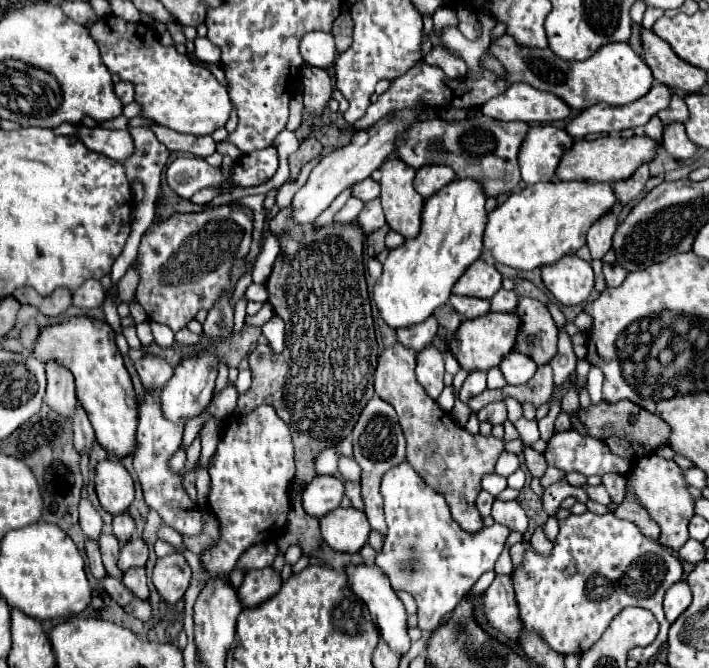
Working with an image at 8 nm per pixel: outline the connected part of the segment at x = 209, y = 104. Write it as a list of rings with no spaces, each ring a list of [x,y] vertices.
[[[109,14],[101,18],[101,24],[89,28],[89,32],[99,44],[109,72],[119,74],[121,80],[131,80],[135,84],[135,100],[143,106],[143,118],[193,136],[213,134],[229,120],[233,104],[229,100],[227,88],[219,84],[209,70],[193,66],[187,56],[181,56],[175,50],[175,46],[161,46],[151,26],[129,24]]]

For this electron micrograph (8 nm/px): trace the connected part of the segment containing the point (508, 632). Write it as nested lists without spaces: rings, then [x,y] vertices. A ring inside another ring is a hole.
[[[497,576],[493,584],[481,594],[483,614],[491,628],[507,636],[511,642],[521,642],[521,618],[517,612],[517,600],[513,596],[513,582],[509,576]]]

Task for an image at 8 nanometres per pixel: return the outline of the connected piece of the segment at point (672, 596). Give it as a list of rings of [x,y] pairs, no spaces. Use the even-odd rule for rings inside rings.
[[[677,582],[669,592],[665,592],[665,616],[669,622],[675,622],[679,614],[683,614],[691,604],[691,588],[687,582]]]

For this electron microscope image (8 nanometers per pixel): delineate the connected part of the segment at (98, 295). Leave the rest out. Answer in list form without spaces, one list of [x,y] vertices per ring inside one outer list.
[[[87,280],[81,288],[73,290],[73,306],[77,308],[97,308],[105,300],[105,290],[99,280]]]

